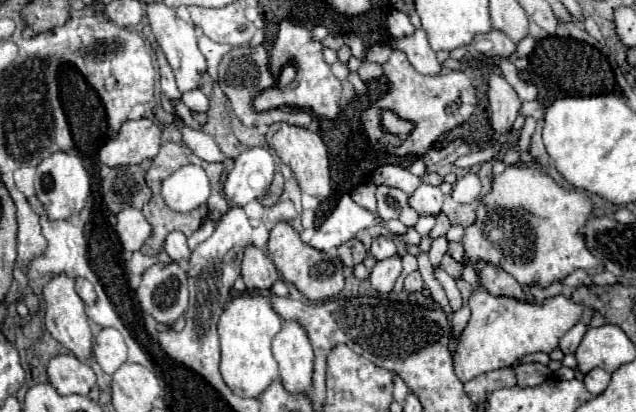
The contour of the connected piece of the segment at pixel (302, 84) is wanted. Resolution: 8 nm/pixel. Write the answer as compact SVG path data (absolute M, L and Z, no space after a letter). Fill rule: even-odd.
M281 21L277 41L271 49L271 73L277 77L281 69L293 63L297 69L295 87L269 87L255 99L257 111L269 111L275 107L305 107L311 109L315 115L321 115L325 119L335 119L341 111L339 99L341 99L341 81L331 73L331 67L323 61L323 45L317 41L311 41L309 29L301 25L293 25L289 21Z

